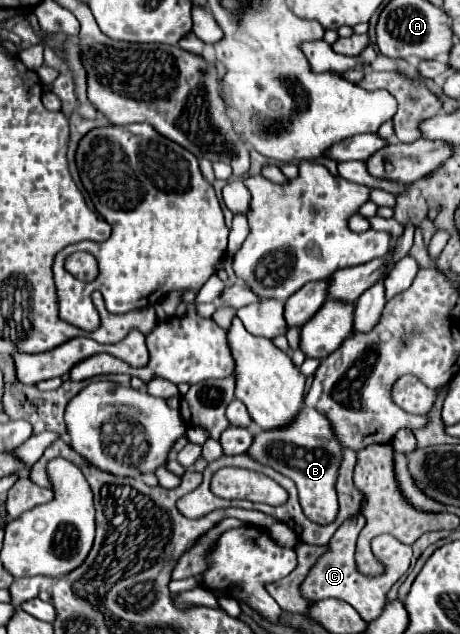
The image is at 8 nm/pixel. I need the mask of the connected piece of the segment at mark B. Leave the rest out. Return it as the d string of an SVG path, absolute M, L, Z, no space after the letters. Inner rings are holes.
M302 407L292 425L278 431L260 431L258 435L254 435L254 443L248 449L248 455L290 477L298 487L300 507L304 515L318 525L328 525L338 515L338 497L334 483L338 479L338 463L342 463L342 451L344 447L338 443L338 437L334 437L330 421L320 415L320 411Z

